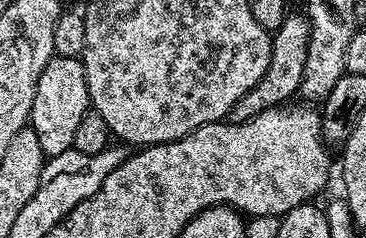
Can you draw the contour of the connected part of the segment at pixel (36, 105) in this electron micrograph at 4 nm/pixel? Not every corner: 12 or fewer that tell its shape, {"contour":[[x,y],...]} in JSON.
{"contour":[[57,55],[28,122],[47,158],[74,148],[90,108],[81,60]]}

